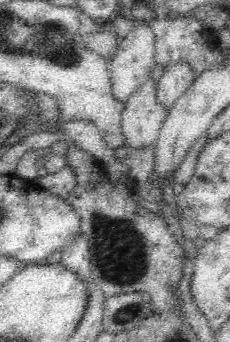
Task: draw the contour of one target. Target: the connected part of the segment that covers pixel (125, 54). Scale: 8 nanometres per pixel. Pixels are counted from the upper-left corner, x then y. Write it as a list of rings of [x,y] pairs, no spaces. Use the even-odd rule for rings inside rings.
[[[144,22],[119,40],[117,52],[108,59],[110,91],[116,101],[125,104],[149,79],[154,67],[154,45],[154,34]]]

